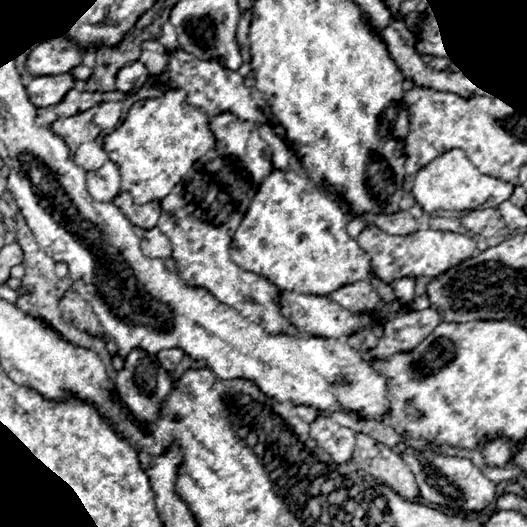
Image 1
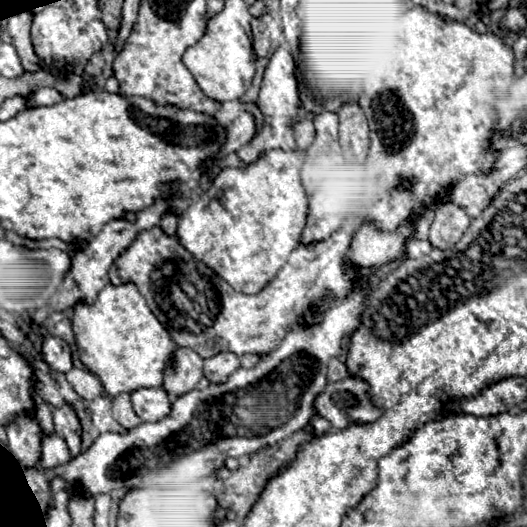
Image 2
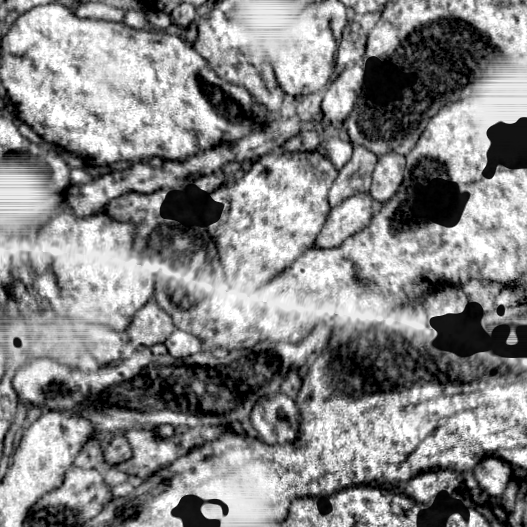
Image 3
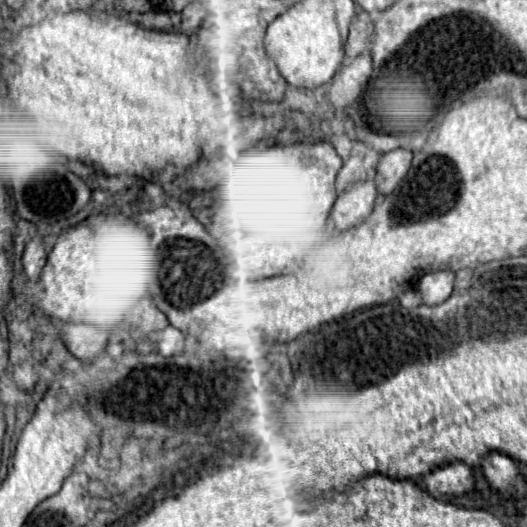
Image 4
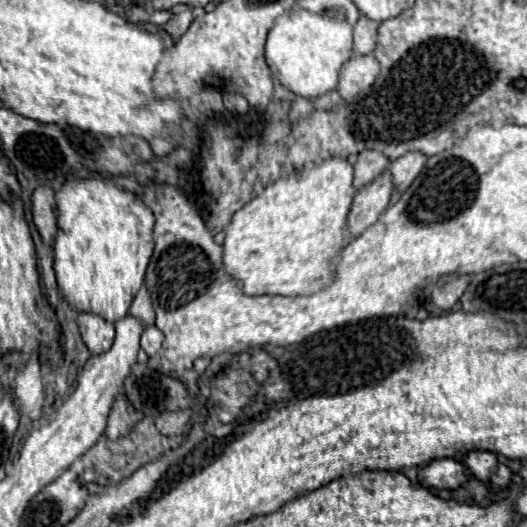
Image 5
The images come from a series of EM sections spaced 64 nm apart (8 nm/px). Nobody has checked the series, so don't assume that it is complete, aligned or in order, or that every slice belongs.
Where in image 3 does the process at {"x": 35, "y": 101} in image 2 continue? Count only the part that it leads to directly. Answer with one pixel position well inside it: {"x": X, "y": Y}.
{"x": 137, "y": 21}

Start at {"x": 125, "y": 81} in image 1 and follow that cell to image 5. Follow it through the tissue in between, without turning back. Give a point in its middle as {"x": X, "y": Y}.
{"x": 45, "y": 220}

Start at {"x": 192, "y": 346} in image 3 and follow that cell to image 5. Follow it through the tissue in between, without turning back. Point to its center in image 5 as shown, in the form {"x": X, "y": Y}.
{"x": 152, "y": 339}

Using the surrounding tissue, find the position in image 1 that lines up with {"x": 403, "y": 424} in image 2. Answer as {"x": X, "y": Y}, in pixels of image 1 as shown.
{"x": 131, "y": 431}

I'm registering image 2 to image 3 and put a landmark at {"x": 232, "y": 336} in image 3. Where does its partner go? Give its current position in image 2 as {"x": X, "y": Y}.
{"x": 259, "y": 345}

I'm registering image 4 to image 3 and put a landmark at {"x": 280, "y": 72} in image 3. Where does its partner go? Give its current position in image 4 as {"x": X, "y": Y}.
{"x": 284, "y": 62}

